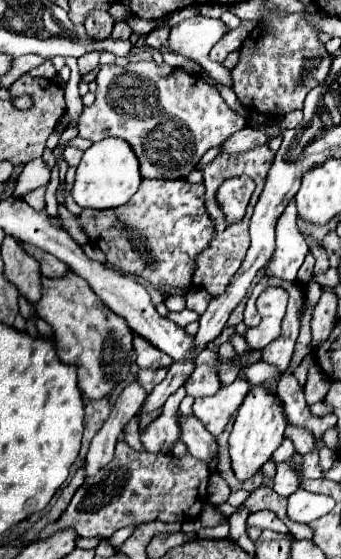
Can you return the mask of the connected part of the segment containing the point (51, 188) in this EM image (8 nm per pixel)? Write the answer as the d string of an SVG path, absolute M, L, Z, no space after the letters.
M57 161L56 166L51 171L51 180L46 187L45 193L46 211L50 216L59 216L58 203L56 200L56 190L59 183L59 163Z

